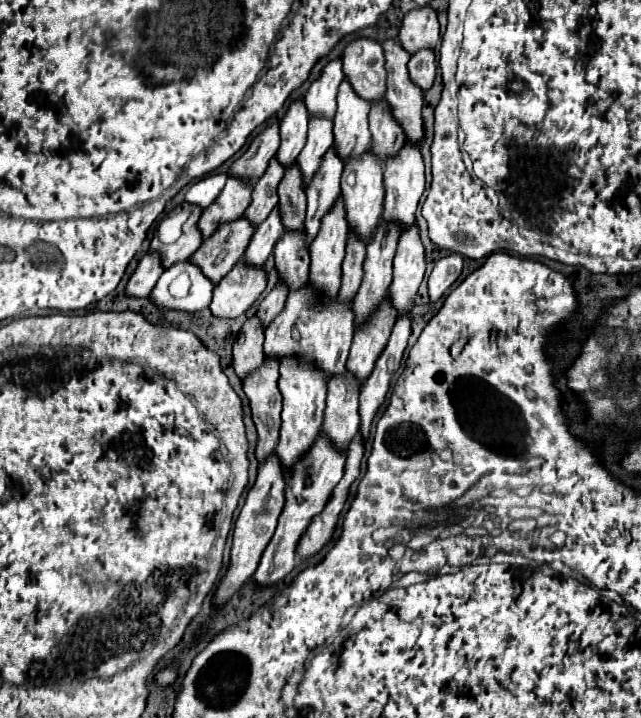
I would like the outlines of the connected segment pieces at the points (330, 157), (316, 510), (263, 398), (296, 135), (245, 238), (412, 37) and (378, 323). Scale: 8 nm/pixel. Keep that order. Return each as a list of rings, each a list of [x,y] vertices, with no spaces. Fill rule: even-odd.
[[[327,151],[327,159],[323,159],[323,167],[319,169],[319,175],[311,181],[311,187],[307,187],[307,217],[305,217],[305,233],[307,233],[307,245],[313,243],[313,239],[319,233],[321,219],[331,211],[335,201],[339,199],[339,179],[343,173],[343,163],[337,159],[335,151]]]
[[[321,433],[319,439],[315,441],[315,447],[311,447],[311,451],[307,453],[307,459],[303,459],[303,463],[299,463],[299,467],[295,467],[295,475],[291,475],[291,479],[287,479],[287,489],[285,489],[287,501],[285,501],[283,513],[279,517],[277,531],[275,531],[273,539],[269,541],[269,545],[261,557],[261,563],[253,575],[253,581],[257,587],[267,589],[293,571],[297,543],[303,537],[303,533],[307,531],[307,527],[311,525],[313,517],[317,517],[325,509],[335,485],[343,477],[343,465],[345,465],[345,455],[335,455],[331,451],[331,445],[323,439],[323,433]]]
[[[265,359],[259,371],[253,371],[243,381],[243,391],[251,405],[253,423],[257,427],[257,449],[255,457],[259,463],[273,455],[277,445],[277,435],[281,427],[281,393],[277,389],[279,361]]]
[[[303,99],[291,103],[287,115],[281,121],[279,131],[281,131],[281,147],[275,159],[287,169],[295,165],[297,155],[301,153],[307,141],[307,111],[303,107]]]
[[[243,217],[235,223],[225,223],[215,235],[211,235],[211,239],[201,243],[189,261],[197,265],[211,283],[217,285],[235,267],[235,263],[243,259],[253,231],[255,229],[249,227]]]
[[[431,7],[409,11],[403,19],[399,41],[409,55],[421,49],[435,49],[441,41],[437,13]]]
[[[385,301],[385,305],[379,307],[379,311],[375,313],[375,319],[371,319],[367,327],[359,327],[355,331],[351,353],[347,359],[347,371],[353,373],[359,383],[363,383],[371,375],[379,355],[383,353],[383,347],[387,345],[393,325],[395,311],[391,311]]]

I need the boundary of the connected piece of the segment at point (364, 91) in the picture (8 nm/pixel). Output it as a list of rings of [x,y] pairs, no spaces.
[[[353,41],[343,55],[343,73],[361,99],[369,103],[385,99],[387,69],[383,47],[377,41]]]

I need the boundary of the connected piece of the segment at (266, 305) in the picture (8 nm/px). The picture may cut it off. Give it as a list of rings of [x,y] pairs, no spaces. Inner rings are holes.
[[[277,283],[275,289],[263,299],[263,303],[259,305],[259,311],[257,311],[257,317],[263,325],[263,329],[267,329],[271,325],[271,321],[283,311],[285,307],[285,299],[287,299],[287,287],[283,287],[283,283]]]

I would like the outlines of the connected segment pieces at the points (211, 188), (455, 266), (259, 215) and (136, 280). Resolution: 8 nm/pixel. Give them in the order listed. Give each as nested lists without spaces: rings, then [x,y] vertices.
[[[209,175],[203,177],[201,181],[197,181],[195,185],[191,185],[191,189],[185,195],[185,201],[191,205],[197,205],[201,209],[207,209],[221,193],[221,189],[225,187],[227,175]]]
[[[447,255],[437,261],[431,277],[429,277],[429,299],[437,303],[445,291],[459,279],[463,269],[463,259],[461,255]]]
[[[273,159],[269,163],[263,179],[259,179],[259,183],[255,183],[253,195],[251,195],[251,205],[243,213],[243,217],[253,227],[261,225],[269,217],[273,207],[277,205],[277,185],[281,179],[283,179],[283,167],[279,167],[279,163],[275,163],[275,159]]]
[[[145,255],[139,265],[135,267],[133,275],[129,277],[127,285],[125,285],[125,295],[127,297],[135,297],[135,299],[141,299],[141,297],[147,297],[151,293],[151,287],[155,287],[159,275],[163,273],[163,267],[161,267],[161,259],[155,255]]]

